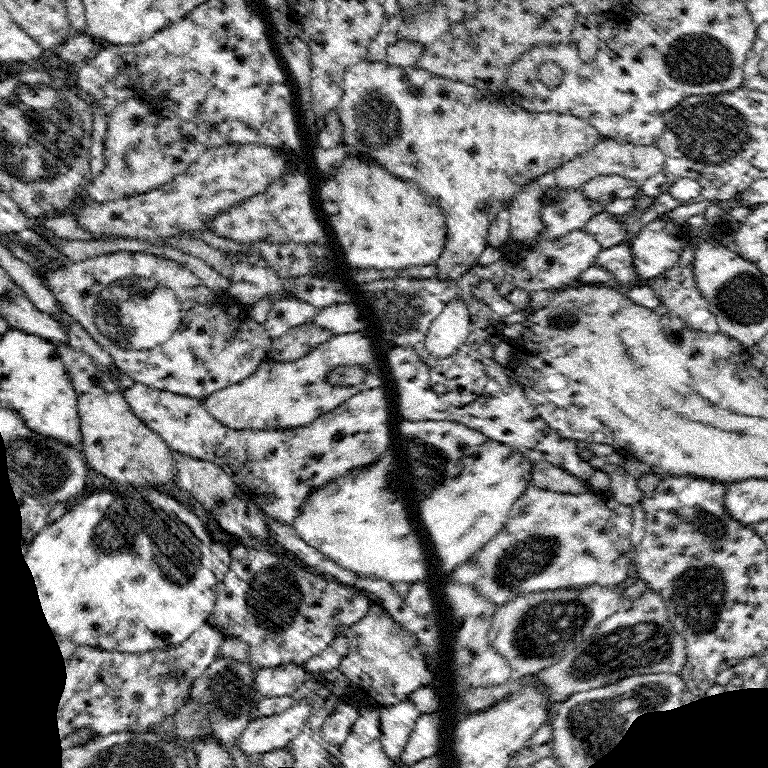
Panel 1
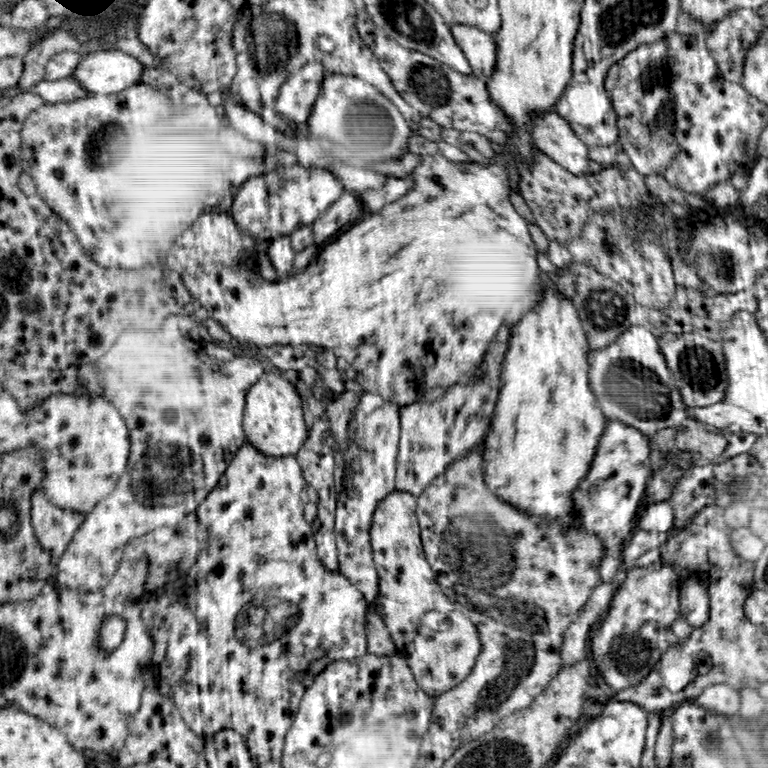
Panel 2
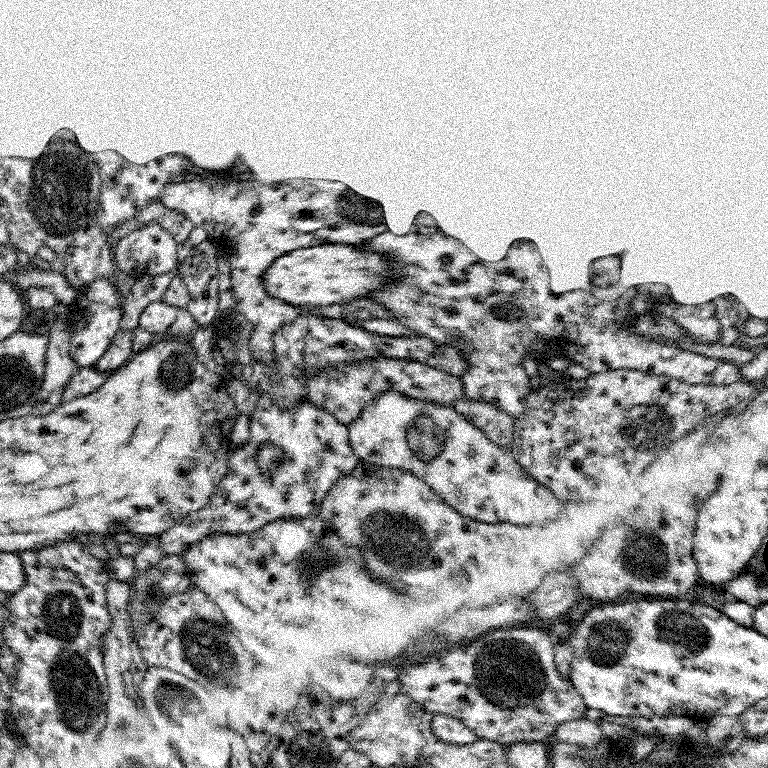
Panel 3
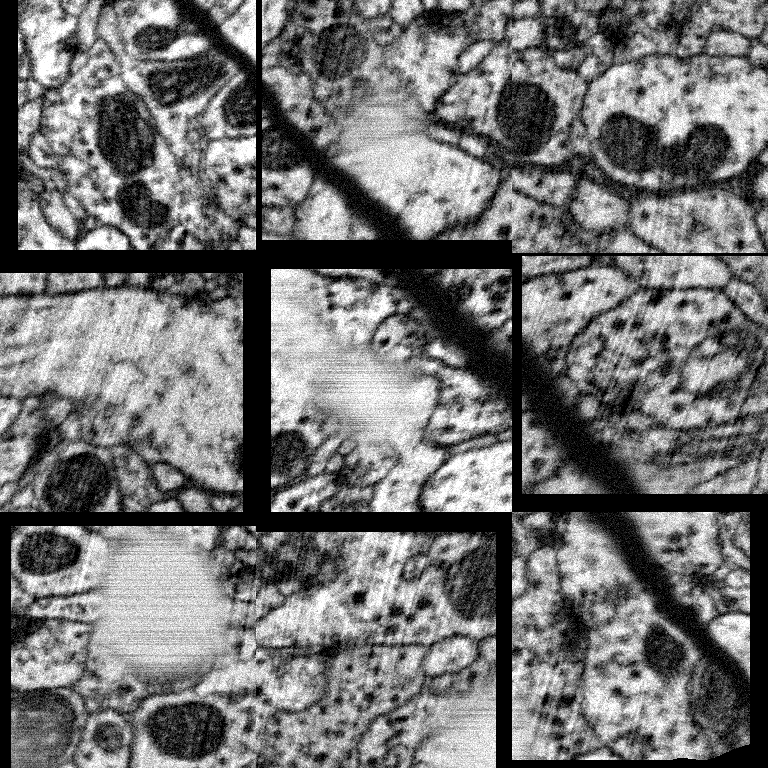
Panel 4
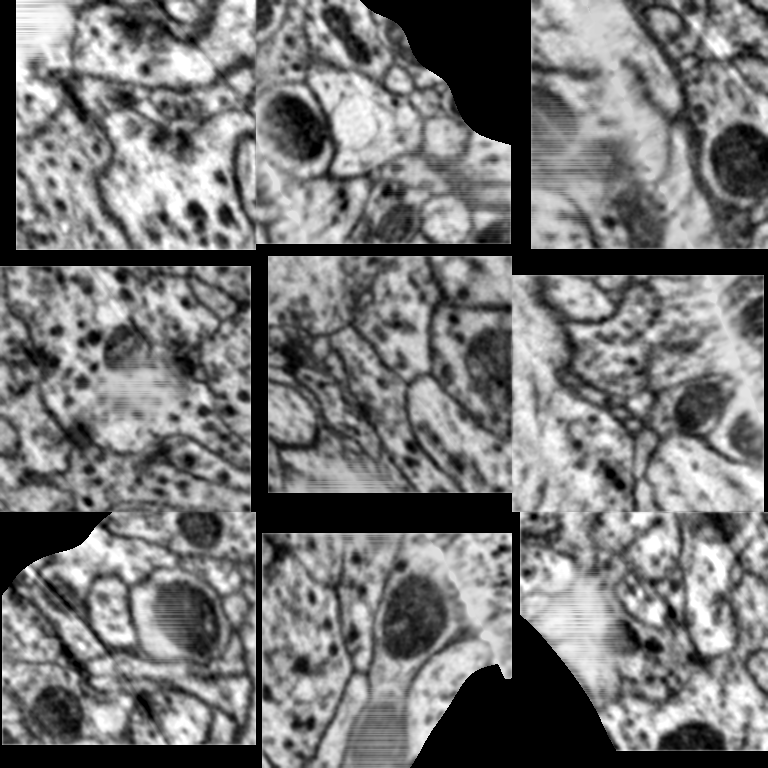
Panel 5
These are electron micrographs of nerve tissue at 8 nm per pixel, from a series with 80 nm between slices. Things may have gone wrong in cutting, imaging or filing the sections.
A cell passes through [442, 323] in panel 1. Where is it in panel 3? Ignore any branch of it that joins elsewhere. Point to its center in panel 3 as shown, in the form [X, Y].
[252, 209]

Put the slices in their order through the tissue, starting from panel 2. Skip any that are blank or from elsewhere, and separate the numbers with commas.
2, 5, 3, 4, 1

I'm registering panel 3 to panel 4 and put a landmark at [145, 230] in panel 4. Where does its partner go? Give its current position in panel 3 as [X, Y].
[53, 588]

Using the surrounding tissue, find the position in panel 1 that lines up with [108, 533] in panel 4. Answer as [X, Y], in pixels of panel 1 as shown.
[741, 252]

